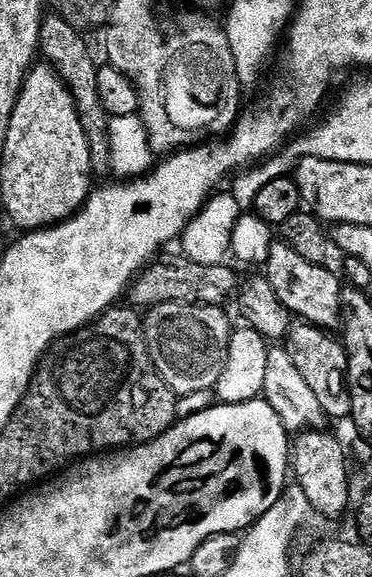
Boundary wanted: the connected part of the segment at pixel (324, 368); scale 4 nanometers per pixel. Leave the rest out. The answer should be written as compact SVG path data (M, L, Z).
M293 318L286 346L290 358L302 373L306 385L310 385L318 405L322 405L329 420L344 419L351 416L351 395L347 391L347 351L339 338L332 336L331 330L308 323L304 319Z

